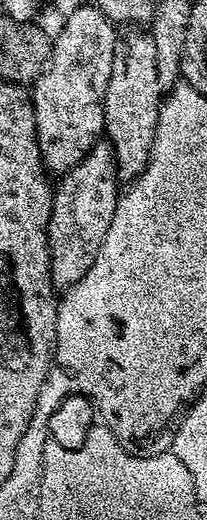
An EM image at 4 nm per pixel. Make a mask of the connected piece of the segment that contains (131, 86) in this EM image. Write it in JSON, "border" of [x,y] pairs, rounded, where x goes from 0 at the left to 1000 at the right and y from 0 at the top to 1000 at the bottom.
{"border":[[[604,54],[570,63],[556,115],[536,115],[536,154],[517,154],[507,179],[502,263],[546,287],[570,344],[604,354],[700,327],[787,194],[768,131],[749,131],[749,77],[734,63],[696,65],[681,58],[696,56]]]}

